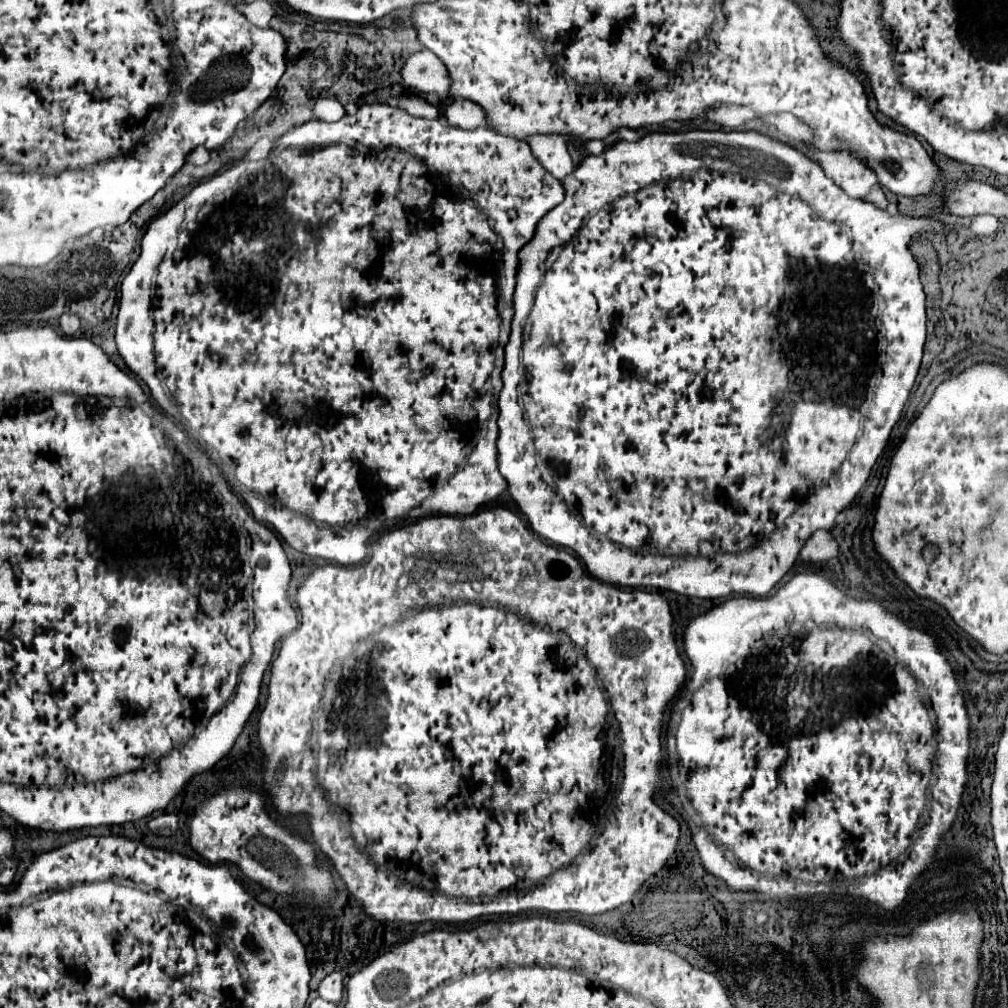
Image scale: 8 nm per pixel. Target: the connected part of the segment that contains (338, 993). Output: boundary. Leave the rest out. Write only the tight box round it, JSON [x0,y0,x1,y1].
[318,971,344,1003]

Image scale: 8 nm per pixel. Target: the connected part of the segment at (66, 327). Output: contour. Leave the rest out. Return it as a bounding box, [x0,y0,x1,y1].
[60,313,80,335]

